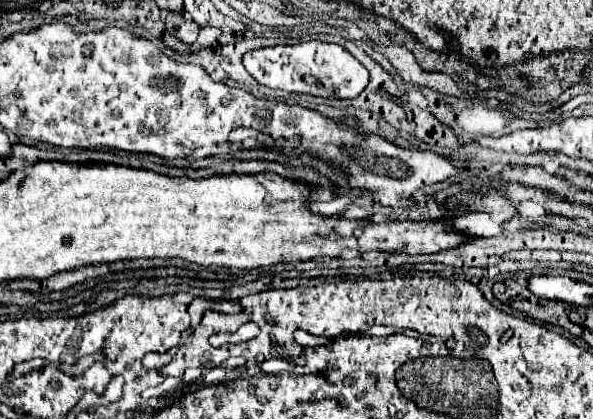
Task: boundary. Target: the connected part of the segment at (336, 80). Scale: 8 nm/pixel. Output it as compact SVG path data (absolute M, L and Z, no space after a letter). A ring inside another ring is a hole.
M320 40L290 45L290 47L262 47L248 51L242 59L246 71L262 85L272 89L282 89L288 93L312 93L312 85L306 83L306 77L312 75L322 83L326 89L334 93L338 99L354 99L358 97L368 85L368 73L362 63L352 57L346 49L332 43L322 43Z

